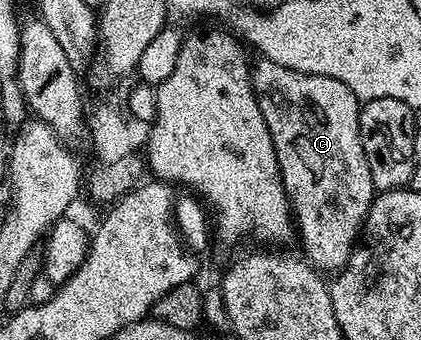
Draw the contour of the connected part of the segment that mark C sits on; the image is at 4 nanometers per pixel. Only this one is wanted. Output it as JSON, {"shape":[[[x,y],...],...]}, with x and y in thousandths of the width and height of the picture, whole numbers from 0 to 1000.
{"shape":[[[622,168],[608,176],[596,200],[596,259],[658,450],[672,550],[682,562],[682,582],[691,588],[696,644],[705,659],[705,703],[720,712],[717,747],[751,797],[803,803],[815,794],[848,724],[860,662],[895,571],[876,509],[876,474],[867,474],[867,438],[857,426],[857,300],[829,253],[791,226],[715,215]]]}

